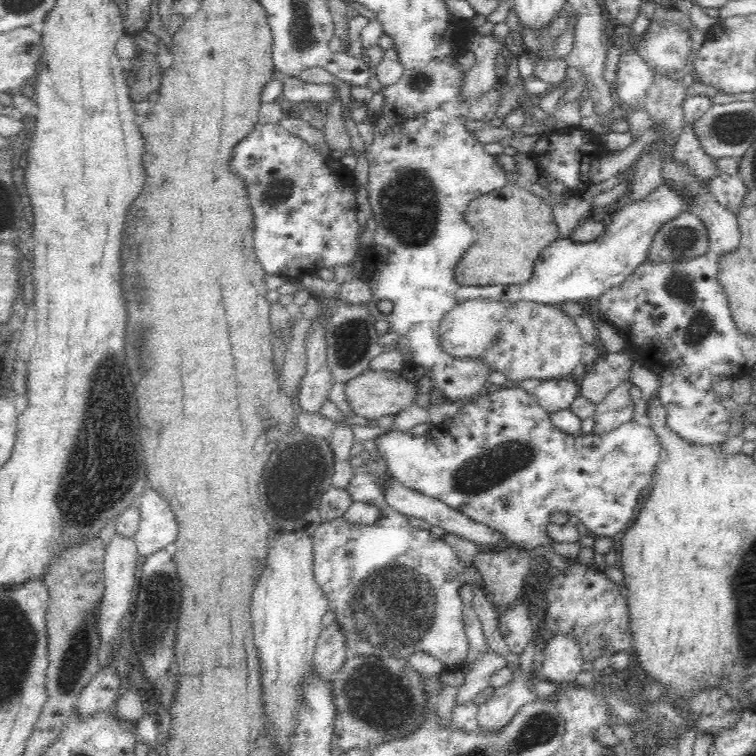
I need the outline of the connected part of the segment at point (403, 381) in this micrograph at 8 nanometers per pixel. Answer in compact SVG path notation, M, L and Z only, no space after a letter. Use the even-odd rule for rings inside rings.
M406 367L399 370L371 370L368 368L346 384L344 397L341 400L349 402L354 414L367 418L373 423L382 416L390 416L390 414L396 414L396 412L412 406L414 398L418 396L418 390L420 390L418 381Z

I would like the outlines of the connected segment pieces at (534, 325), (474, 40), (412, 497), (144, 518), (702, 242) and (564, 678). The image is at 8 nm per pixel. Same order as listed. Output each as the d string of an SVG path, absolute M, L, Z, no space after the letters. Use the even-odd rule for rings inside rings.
M494 298L466 299L450 310L439 325L439 341L442 350L454 358L467 359L485 364L492 371L500 371L507 381L550 380L569 377L580 364L585 343L575 320L568 317L558 306L530 300L494 300ZM494 338L501 340L494 343Z
M474 34L468 40L468 48L476 55L476 64L469 69L462 93L477 95L497 83L496 58L504 52L506 39L494 34Z
M391 477L388 480L388 486L386 486L386 494L384 499L388 503L388 506L396 509L398 512L405 514L407 517L416 516L416 518L423 518L426 522L432 526L438 526L447 534L454 534L458 538L464 540L470 540L474 544L482 544L482 546L494 546L494 548L506 548L514 545L510 542L509 537L494 528L491 528L488 524L474 521L462 512L458 512L456 509L450 508L448 504L441 500L436 500L431 496L424 496L423 493L416 492L415 490L404 488L398 481Z
M151 486L143 488L140 496L140 522L134 538L141 563L174 543L178 537L178 519L170 503Z
M690 211L682 212L664 224L646 260L684 260L709 251L710 237L704 221Z
M567 636L551 637L543 650L544 662L539 664L538 674L558 687L563 684L576 684L582 674L584 660L575 640Z

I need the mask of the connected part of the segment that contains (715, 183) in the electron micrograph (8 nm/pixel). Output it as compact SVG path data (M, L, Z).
M726 173L720 174L710 182L711 194L730 212L738 213L740 206L744 204L744 196L748 194L748 185L740 176Z

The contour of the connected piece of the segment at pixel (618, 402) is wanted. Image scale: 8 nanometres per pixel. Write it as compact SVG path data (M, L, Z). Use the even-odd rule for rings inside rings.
M631 380L624 382L597 404L593 415L595 424L592 431L608 432L634 418L635 403L629 394L632 386Z

